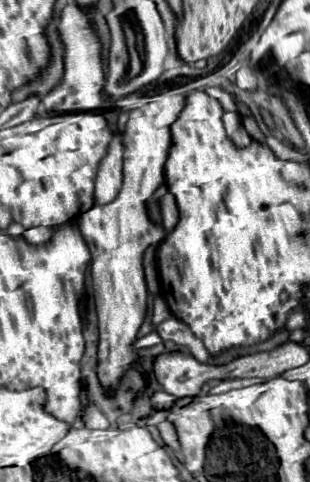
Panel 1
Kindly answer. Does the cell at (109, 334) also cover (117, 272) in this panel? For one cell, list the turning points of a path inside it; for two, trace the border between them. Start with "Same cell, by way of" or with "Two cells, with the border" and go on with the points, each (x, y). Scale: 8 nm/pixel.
Same cell, by way of (119, 303)

